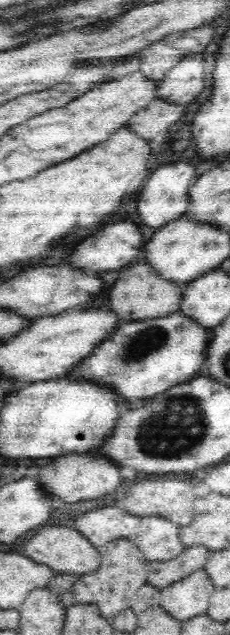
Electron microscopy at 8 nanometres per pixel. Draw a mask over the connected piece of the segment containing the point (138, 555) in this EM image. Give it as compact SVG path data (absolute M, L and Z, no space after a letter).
M128 538L113 540L109 545L103 545L99 553L103 553L101 567L91 573L77 575L72 592L75 593L75 603L95 604L104 618L110 618L131 607L135 592L147 581L146 567L149 560L145 559L133 540Z

